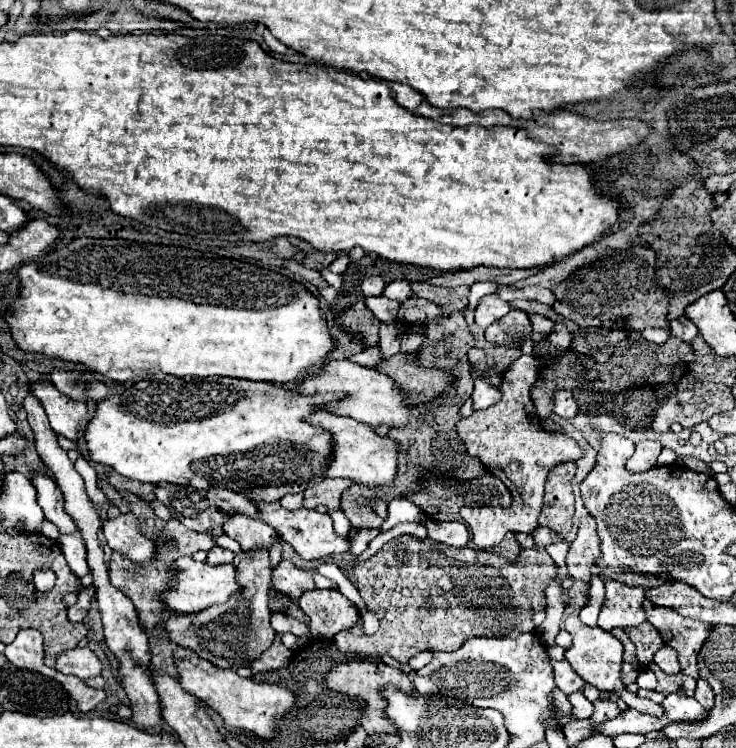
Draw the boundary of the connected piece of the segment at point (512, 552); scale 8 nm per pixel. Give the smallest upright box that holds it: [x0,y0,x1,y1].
[492,532,522,560]

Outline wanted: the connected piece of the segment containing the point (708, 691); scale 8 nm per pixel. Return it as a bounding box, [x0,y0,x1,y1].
[694,680,714,710]

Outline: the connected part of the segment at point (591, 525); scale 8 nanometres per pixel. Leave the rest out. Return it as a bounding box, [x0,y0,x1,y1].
[566,516,600,582]

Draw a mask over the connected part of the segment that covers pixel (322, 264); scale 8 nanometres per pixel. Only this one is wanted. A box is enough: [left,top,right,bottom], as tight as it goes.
[302,252,337,269]

